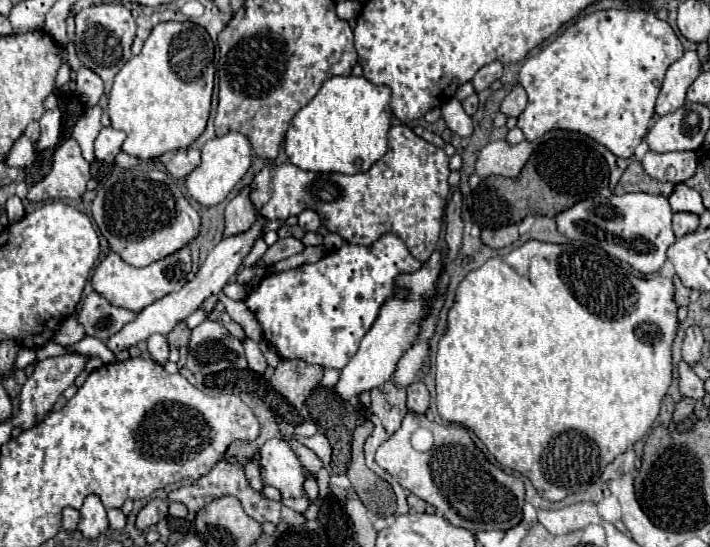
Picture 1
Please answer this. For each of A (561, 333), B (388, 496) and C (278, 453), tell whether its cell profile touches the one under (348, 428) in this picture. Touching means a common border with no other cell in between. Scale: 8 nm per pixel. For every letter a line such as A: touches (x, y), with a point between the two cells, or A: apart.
A: apart
B: touches (352, 437)
C: apart

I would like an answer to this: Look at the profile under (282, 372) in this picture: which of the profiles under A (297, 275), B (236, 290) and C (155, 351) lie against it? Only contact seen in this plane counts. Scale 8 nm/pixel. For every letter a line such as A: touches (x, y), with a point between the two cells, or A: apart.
A: touches (304, 360)
B: apart
C: apart

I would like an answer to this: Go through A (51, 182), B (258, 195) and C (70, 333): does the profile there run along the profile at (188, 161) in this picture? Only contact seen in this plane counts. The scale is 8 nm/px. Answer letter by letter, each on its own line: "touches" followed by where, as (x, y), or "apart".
A: apart
B: apart
C: apart

